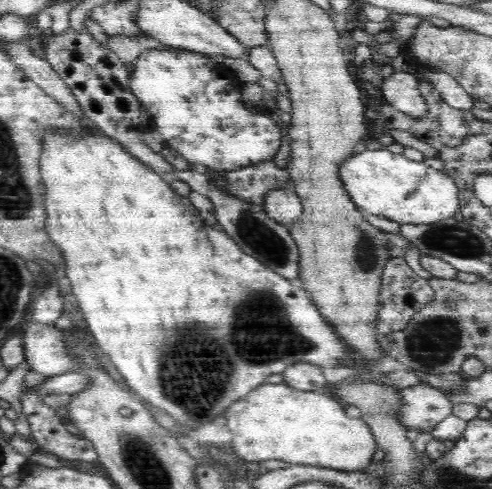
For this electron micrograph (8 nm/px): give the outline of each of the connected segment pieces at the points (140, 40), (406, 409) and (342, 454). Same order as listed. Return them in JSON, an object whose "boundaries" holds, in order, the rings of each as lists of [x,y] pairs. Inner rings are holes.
{"boundaries":[[[[128,35],[110,37],[107,40],[107,46],[116,53],[116,56],[124,64],[134,64],[146,49],[174,49],[172,46],[162,44],[152,37],[144,37],[144,35],[139,37],[128,37]]],[[[420,384],[400,390],[401,402],[394,417],[407,430],[428,433],[453,415],[452,401],[446,394],[433,386]]],[[[261,384],[233,402],[223,414],[232,433],[232,451],[241,459],[283,460],[339,471],[362,471],[377,450],[371,427],[360,417],[350,418],[347,407],[316,392],[302,392],[282,384]]]]}

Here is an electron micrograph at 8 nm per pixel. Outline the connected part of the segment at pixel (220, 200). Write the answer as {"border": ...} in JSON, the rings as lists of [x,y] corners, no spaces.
{"border":[[[174,170],[164,178],[168,183],[174,180],[182,180],[182,182],[186,182],[191,186],[192,191],[206,196],[214,204],[217,222],[222,224],[222,230],[228,236],[231,236],[246,254],[256,258],[267,268],[287,280],[299,278],[300,267],[297,244],[287,227],[270,218],[264,211],[263,206],[247,204],[244,200],[229,196],[226,191],[218,189],[218,185],[206,173],[200,174],[200,172],[194,170]]]}

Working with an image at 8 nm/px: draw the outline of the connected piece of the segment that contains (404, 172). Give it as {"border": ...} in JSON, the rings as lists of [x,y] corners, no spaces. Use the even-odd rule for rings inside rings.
{"border":[[[386,149],[364,150],[364,152],[350,152],[346,158],[342,159],[342,164],[338,167],[340,180],[347,190],[348,197],[352,199],[353,205],[362,214],[376,214],[384,216],[398,224],[428,224],[442,219],[454,217],[458,211],[462,211],[460,194],[456,183],[448,175],[439,172],[434,168],[428,168],[423,162],[408,160],[403,154],[392,154]]]}

